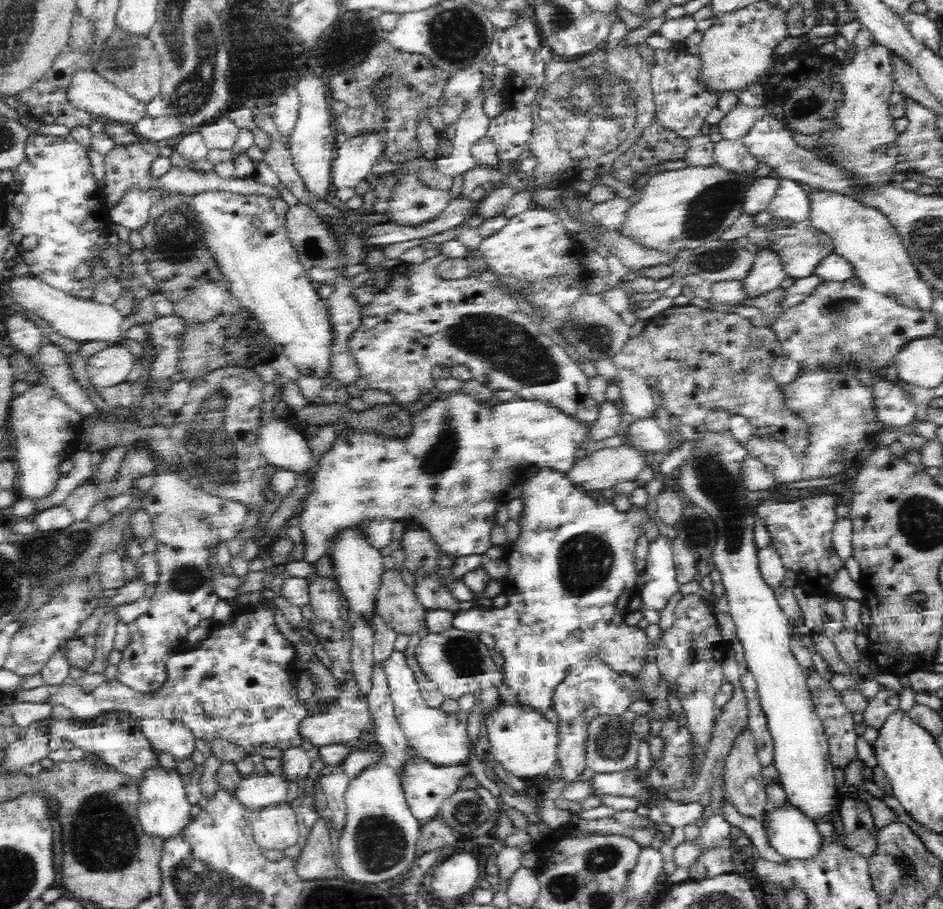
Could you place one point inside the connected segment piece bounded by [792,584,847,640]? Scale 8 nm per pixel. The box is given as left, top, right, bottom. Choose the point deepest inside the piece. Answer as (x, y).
(829, 610)

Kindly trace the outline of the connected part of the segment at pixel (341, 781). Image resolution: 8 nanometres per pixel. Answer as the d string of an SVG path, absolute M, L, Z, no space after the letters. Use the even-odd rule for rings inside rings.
M344 760L335 765L336 768L330 772L329 776L321 775L320 785L324 789L326 800L328 802L327 813L330 816L332 823L334 823L334 829L340 832L345 826L345 817L347 814L347 807L345 804L346 792L350 786L350 776L344 772Z

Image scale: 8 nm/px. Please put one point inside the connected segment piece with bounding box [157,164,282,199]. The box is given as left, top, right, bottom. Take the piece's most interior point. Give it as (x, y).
(182, 180)

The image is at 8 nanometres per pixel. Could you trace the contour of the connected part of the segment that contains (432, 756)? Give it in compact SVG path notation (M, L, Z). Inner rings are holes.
M392 652L383 669L386 673L397 722L400 723L409 748L412 748L417 758L432 763L434 768L442 768L444 765L466 765L470 760L473 747L466 731L468 715L461 710L450 715L442 709L430 708L420 694L416 676L408 667L403 652Z

